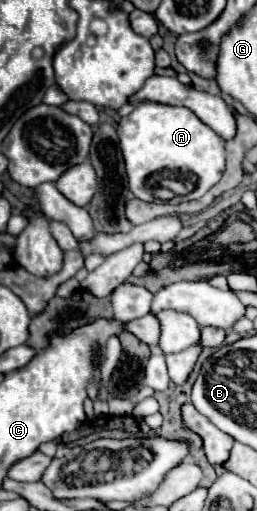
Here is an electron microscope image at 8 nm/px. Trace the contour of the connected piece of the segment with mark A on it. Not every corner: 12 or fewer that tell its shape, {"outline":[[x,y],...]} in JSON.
{"outline":[[144,101],[120,119],[128,187],[154,171],[224,173],[224,141],[186,107]]}

